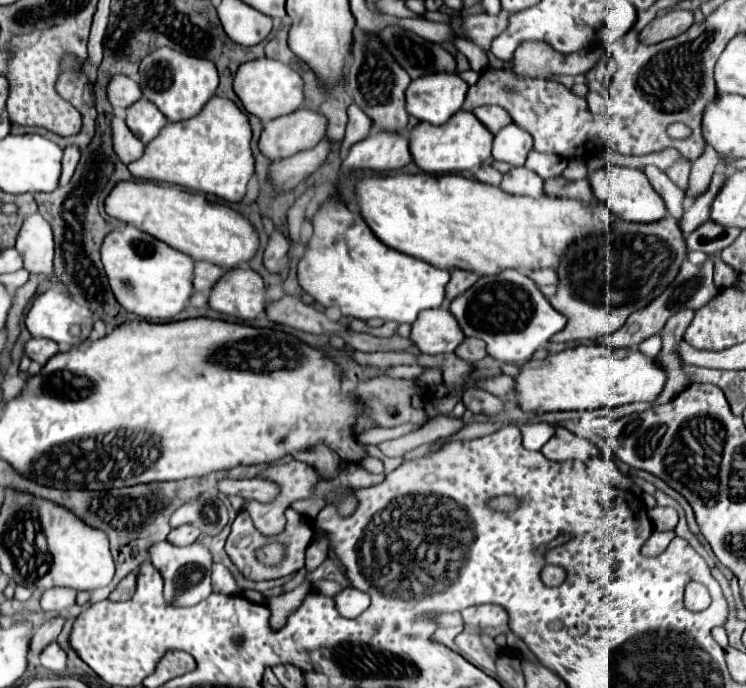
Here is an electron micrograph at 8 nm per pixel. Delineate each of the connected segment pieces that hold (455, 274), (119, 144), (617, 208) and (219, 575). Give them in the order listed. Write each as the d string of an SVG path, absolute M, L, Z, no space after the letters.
M452 270L452 272L450 272L450 282L448 282L448 286L446 286L446 300L452 302L458 294L466 292L476 280L478 280L478 276L476 276L474 272Z
M122 114L114 116L112 124L112 138L114 138L114 152L124 164L130 164L132 160L140 158L144 152L144 144L130 132L130 128L124 122Z
M608 164L608 166L604 166L604 168L600 168L600 170L592 172L592 174L588 174L588 180L590 180L594 196L598 200L606 202L614 210L614 214L618 218L622 218L622 220L628 220L628 222L656 222L656 220L660 220L660 218L666 216L662 198L650 186L648 178L644 176L642 170Z
M214 564L214 568L212 568L212 586L214 586L214 592L220 592L220 594L238 592L238 586L236 586L232 574L228 574L228 570L222 564Z

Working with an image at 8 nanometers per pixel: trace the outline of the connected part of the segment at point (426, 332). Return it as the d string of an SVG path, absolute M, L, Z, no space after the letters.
M434 308L418 314L410 338L424 354L444 354L454 352L464 340L464 334L448 308Z

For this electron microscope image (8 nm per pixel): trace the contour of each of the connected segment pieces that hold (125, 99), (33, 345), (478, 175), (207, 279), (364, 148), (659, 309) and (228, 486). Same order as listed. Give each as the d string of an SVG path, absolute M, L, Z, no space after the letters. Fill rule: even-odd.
M114 74L114 78L108 80L106 94L108 94L108 102L114 108L128 108L142 96L138 82L134 82L128 76L122 76L122 74Z
M30 338L24 344L24 354L30 360L38 362L40 366L44 366L56 352L58 352L58 344L52 340L46 340L46 338Z
M482 166L474 172L474 178L480 180L480 182L486 182L486 184L494 184L494 186L500 186L500 180L502 180L502 174L498 170L494 170L492 166Z
M194 262L194 290L208 294L210 288L220 280L224 270L220 266L214 266L210 262Z
M372 130L370 136L354 144L342 162L342 170L383 173L386 170L400 170L412 162L408 140L402 134Z
M708 258L704 264L700 264L700 266L690 264L690 262L682 264L678 276L674 278L674 282L672 282L658 298L654 298L646 308L634 312L618 332L614 332L614 334L602 338L600 344L604 344L606 348L612 348L612 350L614 350L614 348L616 348L616 350L618 350L618 348L634 348L634 346L638 346L642 340L646 340L646 338L650 338L650 336L654 336L654 334L660 334L660 330L664 328L666 320L668 320L672 314L676 314L678 310L682 310L682 308L692 308L692 310L702 308L704 304L708 304L708 302L718 294L718 288L716 288L714 282L712 282L712 272L714 272L714 262L710 262L710 258Z
M250 478L250 480L220 480L220 492L226 496L236 494L244 500L258 500L258 502L272 502L278 496L278 484L264 480L264 478Z

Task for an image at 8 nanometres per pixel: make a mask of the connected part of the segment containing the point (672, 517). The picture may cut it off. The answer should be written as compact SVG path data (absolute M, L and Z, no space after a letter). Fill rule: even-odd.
M658 508L658 512L652 512L652 522L656 530L674 530L678 524L678 514L674 508Z

